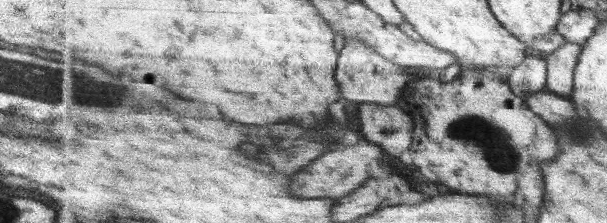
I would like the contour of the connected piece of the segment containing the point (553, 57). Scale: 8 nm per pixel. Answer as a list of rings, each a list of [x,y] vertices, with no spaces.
[[[567,42],[556,52],[546,55],[548,78],[546,90],[570,97],[574,90],[574,71],[582,54],[583,44]]]

